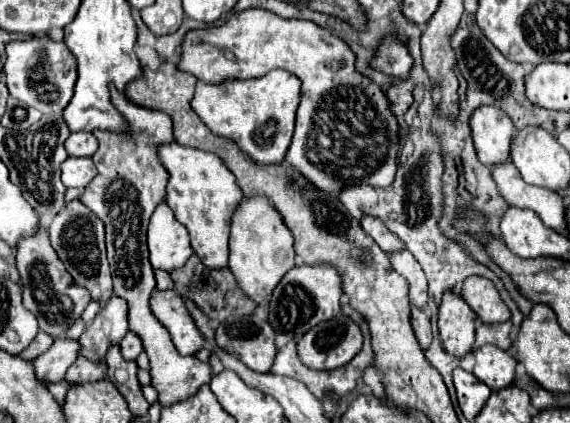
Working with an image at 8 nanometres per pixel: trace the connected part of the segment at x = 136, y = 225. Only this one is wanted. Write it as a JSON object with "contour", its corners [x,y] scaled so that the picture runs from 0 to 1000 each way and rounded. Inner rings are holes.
{"contour":[[[195,203],[195,236],[198,251],[223,279],[230,312],[223,317],[223,326],[216,317],[198,317],[184,307],[163,312],[174,331],[174,355],[163,364],[170,416],[149,444],[139,473],[184,530],[188,615],[198,648],[202,700],[223,714],[226,780],[247,799],[251,823],[265,851],[261,884],[265,913],[275,922],[275,950],[282,960],[296,960],[311,946],[332,941],[370,898],[370,865],[346,851],[342,842],[318,842],[304,818],[296,785],[268,747],[261,723],[261,704],[272,681],[272,652],[258,596],[258,530],[268,496],[289,473],[289,440],[296,411],[282,378],[275,392],[275,350],[307,331],[304,288],[286,265],[258,260],[226,241],[202,213],[202,203]]]}

